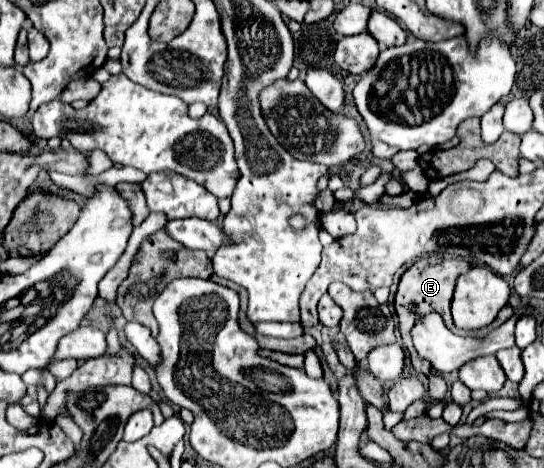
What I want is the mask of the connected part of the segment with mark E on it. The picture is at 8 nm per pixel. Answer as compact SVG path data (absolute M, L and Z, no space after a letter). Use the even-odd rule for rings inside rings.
M421 256L415 260L415 264L411 268L405 270L405 274L401 276L401 282L399 282L399 290L397 290L397 296L395 296L395 312L399 316L399 332L401 332L401 338L403 338L403 344L407 346L409 354L411 354L411 360L413 360L413 366L415 370L427 374L425 368L419 368L423 366L423 362L419 362L419 356L413 352L413 346L411 346L411 340L409 340L409 326L407 326L407 310L409 312L439 312L445 320L445 324L451 328L451 330L457 330L453 320L451 320L451 298L453 298L453 288L455 288L455 282L457 282L457 276L465 270L469 270L469 262L461 260L461 258L443 258L443 256Z

